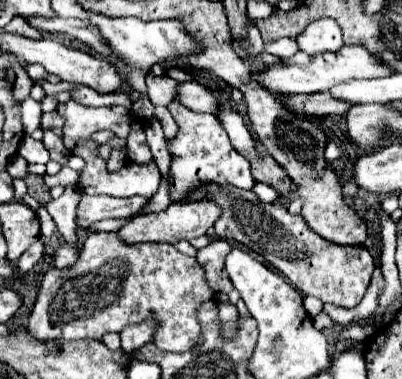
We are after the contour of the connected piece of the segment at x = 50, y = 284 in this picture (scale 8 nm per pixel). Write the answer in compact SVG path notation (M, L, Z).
M90 232L74 266L64 270L50 266L46 270L28 324L30 334L38 342L70 342L86 336L100 338L108 332L122 332L122 328L126 328L128 324L154 320L156 334L152 342L166 352L186 352L200 338L198 308L214 296L216 292L208 286L204 268L200 268L196 258L178 252L172 244L144 242L140 246L126 246L118 232Z

